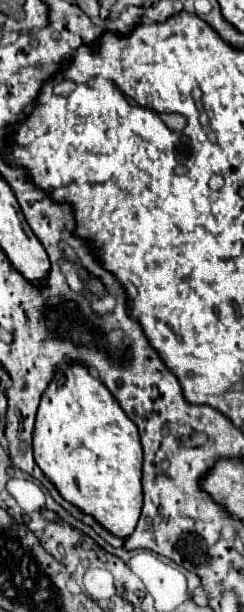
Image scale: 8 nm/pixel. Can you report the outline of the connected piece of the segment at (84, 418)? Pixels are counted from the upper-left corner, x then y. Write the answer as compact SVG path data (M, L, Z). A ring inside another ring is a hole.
M67 366L59 370L49 388L45 390L35 422L33 452L37 466L55 484L55 488L63 494L65 500L79 506L85 514L91 514L115 536L125 538L127 534L131 534L131 530L135 530L143 504L143 450L139 434L135 430L135 424L127 418L127 414L123 414L121 406L111 396L111 392L103 386L103 382L99 382L99 378L93 378L85 366Z

